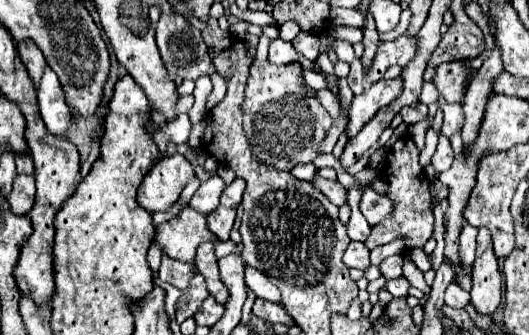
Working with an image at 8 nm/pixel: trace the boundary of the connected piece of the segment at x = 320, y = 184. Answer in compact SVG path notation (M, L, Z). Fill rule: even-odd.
M315 171L315 177L311 179L311 185L317 189L317 191L321 191L333 205L337 205L337 207L341 207L343 203L345 203L345 199L347 199L347 189L343 189L337 181L329 181L329 179L323 179L317 171Z

